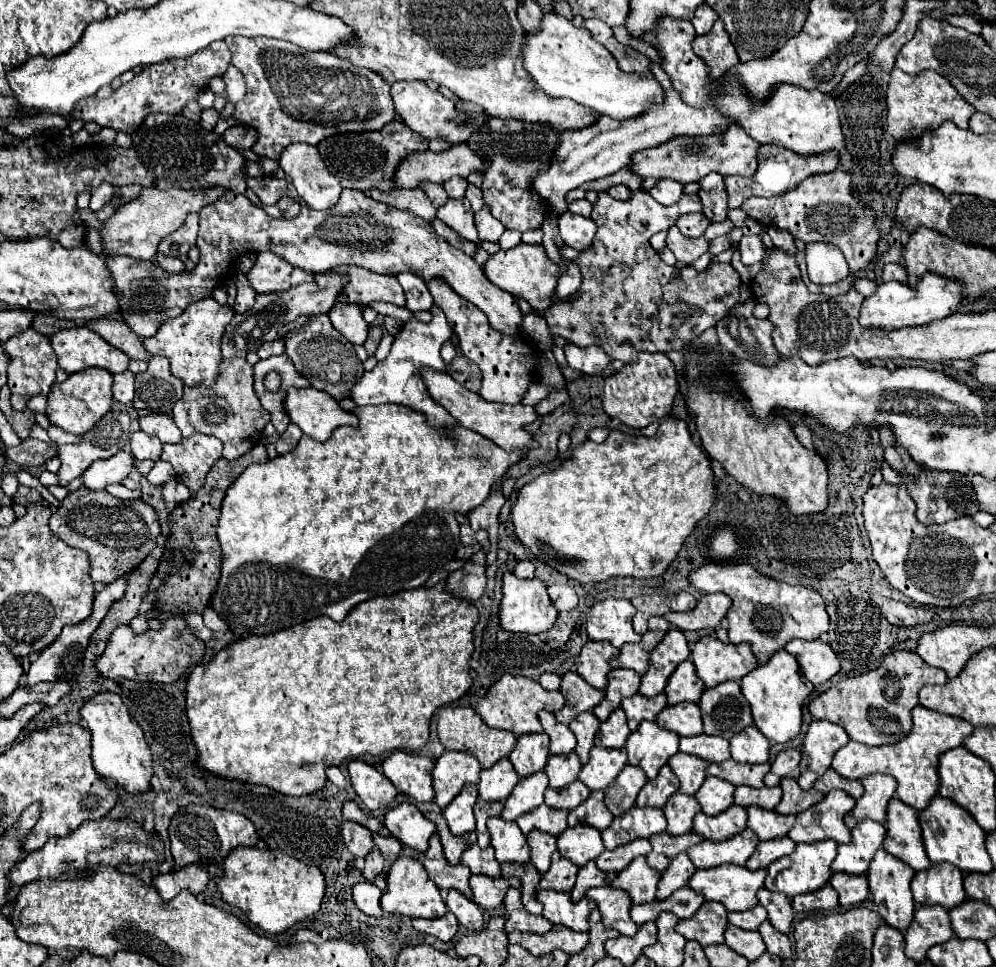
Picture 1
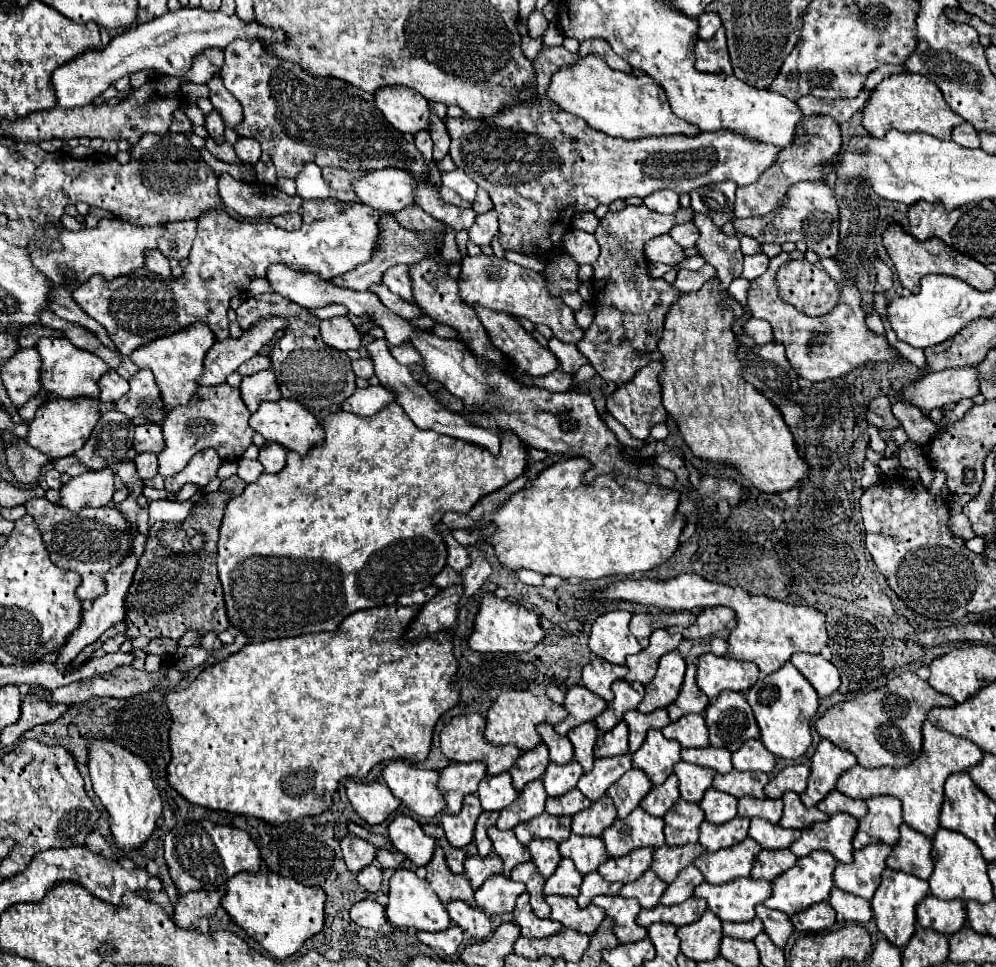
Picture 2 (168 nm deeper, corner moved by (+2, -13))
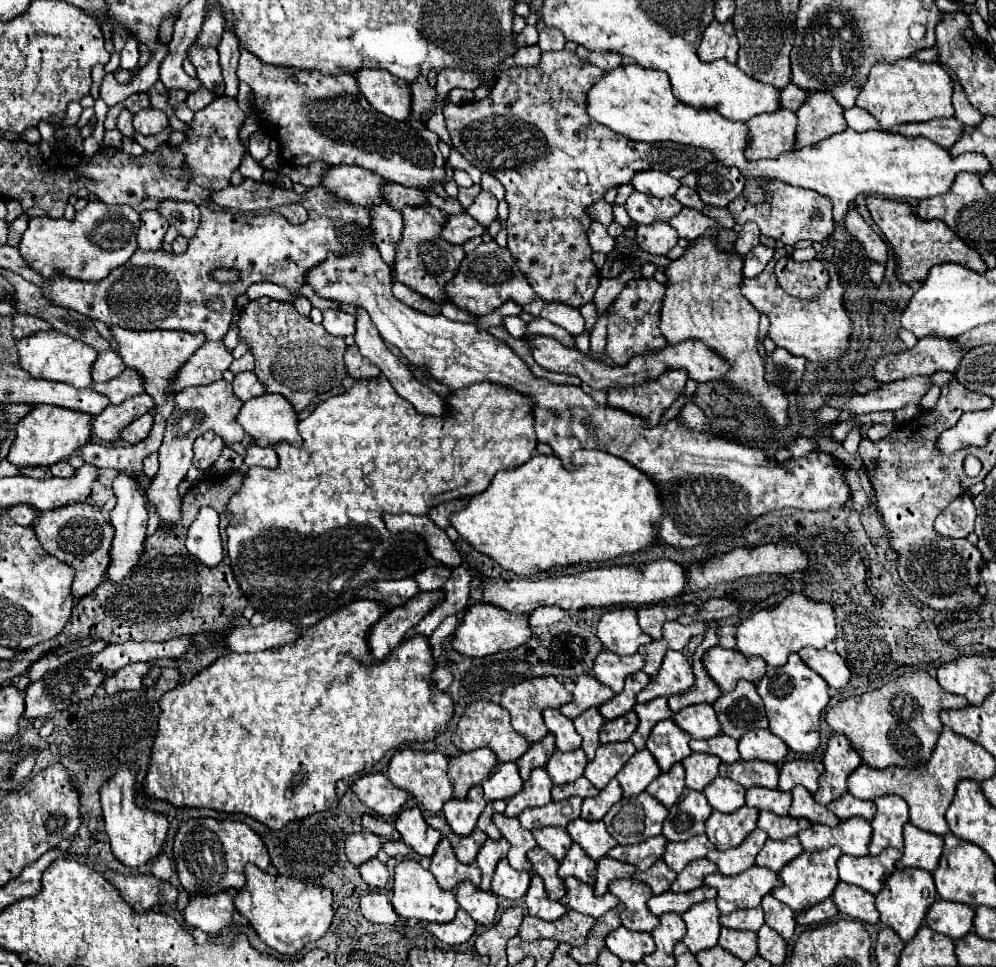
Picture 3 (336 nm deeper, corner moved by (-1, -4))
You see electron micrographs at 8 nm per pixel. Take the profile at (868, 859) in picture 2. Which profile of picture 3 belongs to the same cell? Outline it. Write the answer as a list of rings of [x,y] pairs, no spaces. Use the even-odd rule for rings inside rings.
[[[883,849],[881,855],[871,857],[851,857],[851,855],[841,855],[839,859],[839,877],[843,883],[857,885],[873,895],[881,891],[885,885],[887,877],[895,871],[895,863],[899,861],[901,851],[897,849]]]

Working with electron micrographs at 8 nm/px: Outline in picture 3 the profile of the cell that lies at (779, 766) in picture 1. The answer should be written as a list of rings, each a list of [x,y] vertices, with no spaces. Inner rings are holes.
[[[797,759],[787,761],[781,767],[779,791],[791,791],[795,785],[803,785],[809,793],[819,789],[819,777],[823,775],[823,763],[815,759]]]

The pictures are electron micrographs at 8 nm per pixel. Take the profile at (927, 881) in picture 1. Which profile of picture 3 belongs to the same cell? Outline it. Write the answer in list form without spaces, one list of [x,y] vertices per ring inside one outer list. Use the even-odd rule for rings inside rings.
[[[939,899],[931,905],[925,921],[933,931],[953,937],[957,941],[957,939],[963,939],[967,933],[971,933],[973,915],[975,915],[975,909],[967,905],[957,905],[957,903]]]

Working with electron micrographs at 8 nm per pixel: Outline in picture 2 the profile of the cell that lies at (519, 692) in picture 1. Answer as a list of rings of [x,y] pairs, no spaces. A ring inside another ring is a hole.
[[[512,690],[512,692],[504,692],[500,694],[494,704],[488,710],[488,724],[486,724],[486,740],[496,744],[496,746],[506,746],[506,744],[514,744],[516,748],[520,748],[522,752],[532,750],[540,744],[540,736],[536,732],[536,724],[540,722],[550,722],[550,724],[558,724],[566,718],[566,708],[562,704],[554,704],[550,698],[546,696],[534,696],[530,692],[524,690]]]

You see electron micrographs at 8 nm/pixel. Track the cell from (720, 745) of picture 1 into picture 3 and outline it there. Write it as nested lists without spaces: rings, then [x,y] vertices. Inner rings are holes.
[[[717,735],[717,737],[711,737],[711,739],[701,739],[701,741],[693,739],[689,745],[691,745],[693,751],[717,755],[723,763],[735,763],[735,761],[739,761],[737,741],[727,737],[727,735]]]

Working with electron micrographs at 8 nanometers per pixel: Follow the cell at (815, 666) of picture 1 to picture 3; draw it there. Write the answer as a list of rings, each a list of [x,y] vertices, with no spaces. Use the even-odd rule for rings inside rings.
[[[803,647],[799,651],[799,657],[805,665],[809,665],[815,673],[819,673],[831,689],[841,689],[849,683],[851,671],[845,665],[845,661],[827,649],[815,649],[815,647]]]

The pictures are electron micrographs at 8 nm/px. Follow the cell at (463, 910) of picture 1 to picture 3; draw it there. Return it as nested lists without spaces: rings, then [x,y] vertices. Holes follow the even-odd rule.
[[[463,881],[455,889],[461,909],[465,909],[479,925],[491,925],[497,913],[497,897],[491,891],[477,889],[471,881]]]

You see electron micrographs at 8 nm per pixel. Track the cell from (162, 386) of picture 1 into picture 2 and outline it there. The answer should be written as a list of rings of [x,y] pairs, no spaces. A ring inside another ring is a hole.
[[[140,370],[130,378],[130,392],[120,398],[116,410],[128,418],[144,418],[154,424],[160,424],[166,418],[160,386],[156,386],[152,370]]]

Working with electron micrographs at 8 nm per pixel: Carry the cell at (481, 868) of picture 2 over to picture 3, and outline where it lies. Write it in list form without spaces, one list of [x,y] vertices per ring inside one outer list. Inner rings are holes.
[[[487,839],[485,845],[481,847],[475,863],[477,863],[477,867],[483,871],[483,879],[481,879],[481,889],[483,889],[483,891],[489,889],[491,877],[493,877],[493,871],[495,871],[495,865],[499,863],[499,859],[507,857],[507,851],[509,851],[507,839],[499,839],[499,841]]]

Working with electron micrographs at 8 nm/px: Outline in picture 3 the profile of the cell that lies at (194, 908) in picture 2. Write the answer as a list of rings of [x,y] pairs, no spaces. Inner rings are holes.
[[[229,889],[217,895],[197,895],[189,901],[185,909],[185,921],[189,927],[199,927],[207,933],[221,933],[225,927],[231,925],[233,919],[233,899],[237,891]]]

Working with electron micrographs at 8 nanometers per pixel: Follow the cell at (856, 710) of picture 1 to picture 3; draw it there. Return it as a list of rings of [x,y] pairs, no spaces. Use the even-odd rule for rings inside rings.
[[[911,671],[881,689],[849,697],[827,709],[825,721],[829,727],[845,735],[861,759],[873,769],[887,767],[921,767],[929,761],[943,723],[939,713],[943,709],[965,709],[969,701],[965,697],[943,691],[927,671]]]

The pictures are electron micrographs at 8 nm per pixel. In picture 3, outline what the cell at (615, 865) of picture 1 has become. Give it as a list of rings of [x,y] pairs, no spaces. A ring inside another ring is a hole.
[[[659,835],[655,839],[647,839],[643,843],[637,843],[637,845],[629,845],[629,847],[613,847],[609,851],[609,855],[617,861],[623,861],[623,863],[631,863],[635,865],[639,871],[647,871],[661,855],[663,855],[663,849],[669,841]]]

